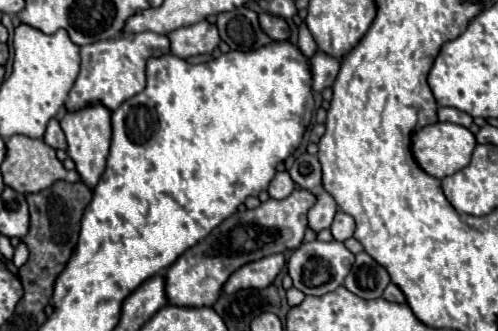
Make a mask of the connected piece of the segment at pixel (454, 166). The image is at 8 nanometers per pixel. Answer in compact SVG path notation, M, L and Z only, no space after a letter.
M435 122L413 134L413 156L427 174L435 178L445 178L469 164L475 144L475 136L465 126L453 122Z

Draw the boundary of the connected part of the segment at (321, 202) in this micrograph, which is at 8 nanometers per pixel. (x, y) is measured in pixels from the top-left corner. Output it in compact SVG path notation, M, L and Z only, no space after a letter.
M325 190L317 192L315 198L317 198L317 202L311 206L311 210L309 210L307 216L309 216L309 226L311 226L315 232L319 232L319 230L331 226L333 216L335 216L335 212L337 212L337 202L335 202L335 198L333 198L331 194L327 194Z

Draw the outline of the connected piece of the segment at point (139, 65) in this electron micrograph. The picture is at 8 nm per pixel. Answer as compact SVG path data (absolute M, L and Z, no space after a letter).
M139 32L125 34L119 40L95 42L91 46L81 48L81 70L69 92L67 110L79 110L91 102L101 102L109 110L117 110L121 102L139 94L145 88L145 64L149 58L159 58L171 52L169 36L155 32Z

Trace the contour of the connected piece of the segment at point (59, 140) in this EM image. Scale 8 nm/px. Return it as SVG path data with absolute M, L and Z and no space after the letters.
M53 118L49 124L47 124L47 130L45 130L45 136L43 140L55 148L55 150L67 150L67 140L65 140L65 134L57 122L57 118Z

